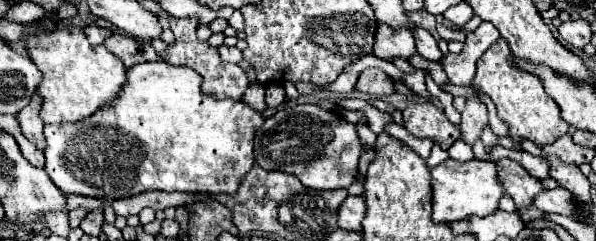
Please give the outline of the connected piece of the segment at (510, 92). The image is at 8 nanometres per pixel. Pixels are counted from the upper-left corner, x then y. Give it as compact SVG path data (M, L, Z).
M505 39L495 41L479 59L477 59L477 75L473 79L473 87L483 89L495 103L497 115L503 123L509 127L509 137L515 143L521 143L523 139L533 141L537 147L551 145L559 137L563 137L569 131L569 125L561 119L561 113L557 109L557 103L545 93L537 77L523 73L521 69L513 69L509 65L511 49Z

